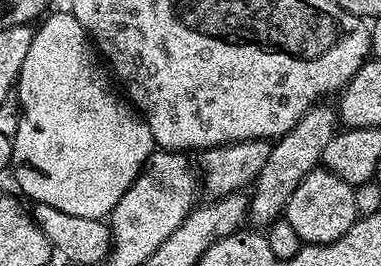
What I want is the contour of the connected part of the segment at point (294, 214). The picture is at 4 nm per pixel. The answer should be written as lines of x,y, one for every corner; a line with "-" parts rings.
316,167
304,177
300,186
288,198
284,209
284,219
290,223
292,230
300,234
303,244
331,244
360,219
360,213
354,197
355,185
344,182
336,174
332,174
327,168

